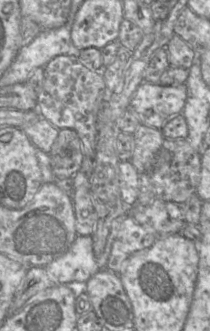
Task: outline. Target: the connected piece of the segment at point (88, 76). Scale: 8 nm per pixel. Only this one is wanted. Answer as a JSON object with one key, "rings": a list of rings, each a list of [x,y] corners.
{"rings":[[[60,55],[44,67],[44,82],[37,96],[37,110],[40,117],[48,120],[58,129],[73,129],[82,142],[86,158],[94,158],[97,140],[97,117],[108,91],[102,71],[86,66],[79,57]]]}

